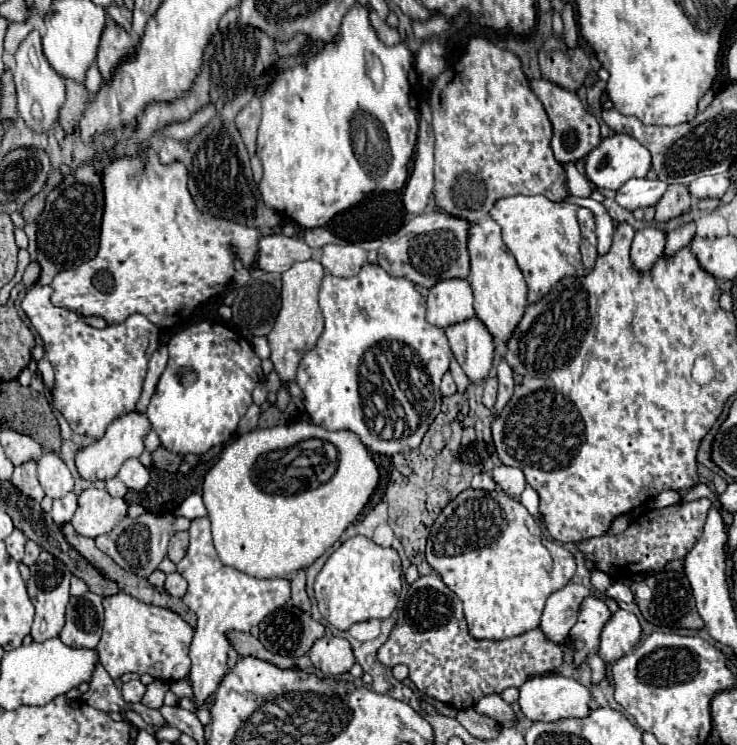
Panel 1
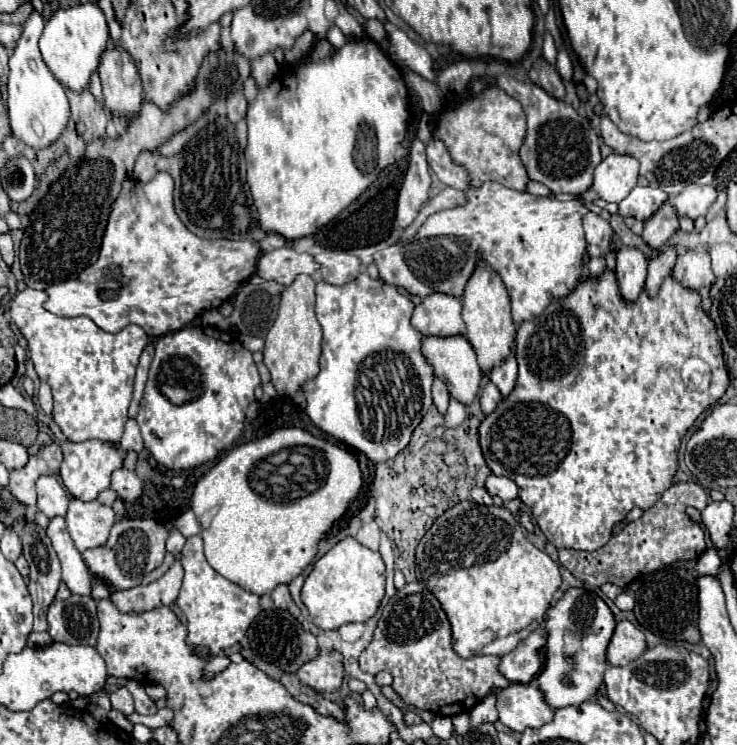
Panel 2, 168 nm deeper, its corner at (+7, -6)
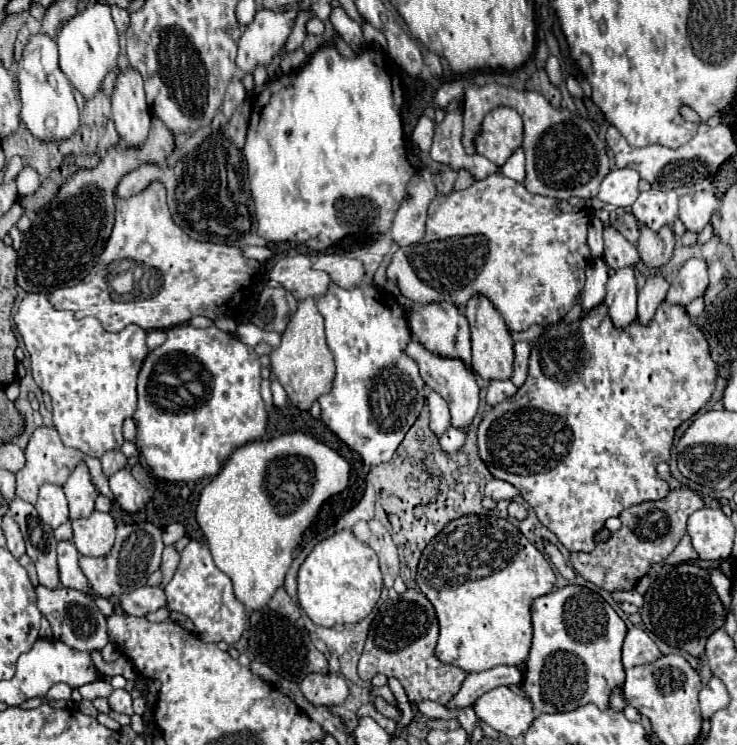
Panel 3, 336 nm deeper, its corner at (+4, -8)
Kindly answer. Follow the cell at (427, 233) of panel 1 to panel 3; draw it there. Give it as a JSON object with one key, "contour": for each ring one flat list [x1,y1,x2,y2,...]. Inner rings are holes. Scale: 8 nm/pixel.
{"contour":[[491,174,487,176,485,180,477,180,473,186,461,190,461,192,451,192,447,196,437,196,431,206,429,206,429,218,427,218,427,234,423,240,429,240,425,244,413,244,413,246,405,246,405,248,399,248,395,254,393,254,393,260,387,268,387,278,393,280,401,294,413,302,419,302,419,304,431,304,431,302,451,302,455,304,457,308,463,308,467,304,467,300,475,294,483,294,491,300,491,304,499,310,499,314,503,316,505,320,505,326,511,330,511,332,525,332,527,328,535,326,535,324,541,324,541,326,547,326,547,324,557,324,577,302,577,298,581,296,583,292,583,286,585,286,585,270,591,262,591,252,589,252,589,244,587,244,587,228,589,228,589,212,587,210,581,210,581,208,575,208,571,206,567,200,559,200,557,198,545,198,545,196,535,196,535,194,529,194,527,188,503,174]]}

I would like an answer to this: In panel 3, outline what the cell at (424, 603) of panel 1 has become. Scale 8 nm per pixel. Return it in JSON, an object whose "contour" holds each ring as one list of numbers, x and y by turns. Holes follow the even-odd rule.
{"contour":[[407,590,397,600,387,600,385,604,379,606,371,622,363,654,359,658,359,678,371,680,375,674,395,676,405,688,407,698,411,702,419,700,435,700,439,704,449,702,451,696,459,692,467,672,443,664,435,658,437,636,439,636,437,616,425,594,417,590]]}

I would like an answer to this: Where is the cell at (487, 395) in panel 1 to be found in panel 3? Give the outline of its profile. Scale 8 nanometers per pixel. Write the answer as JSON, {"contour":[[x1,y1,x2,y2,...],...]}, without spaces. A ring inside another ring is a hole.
{"contour":[[493,380,487,388,487,404,495,406,517,392,517,386,511,380]]}

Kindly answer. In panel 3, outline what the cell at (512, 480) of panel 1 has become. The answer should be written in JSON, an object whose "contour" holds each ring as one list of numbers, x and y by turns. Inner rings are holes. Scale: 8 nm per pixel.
{"contour":[[493,478,487,486,485,486,485,496,487,498,493,498,493,500,513,500,515,496,519,496,519,490,505,482,505,480,497,480]]}

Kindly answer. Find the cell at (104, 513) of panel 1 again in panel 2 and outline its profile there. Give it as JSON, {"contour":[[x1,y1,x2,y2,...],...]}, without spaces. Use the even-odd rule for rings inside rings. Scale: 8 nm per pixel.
{"contour":[[74,498,68,506,66,524,78,552,84,552,88,548,104,546,114,524,114,512,98,500,84,502]]}

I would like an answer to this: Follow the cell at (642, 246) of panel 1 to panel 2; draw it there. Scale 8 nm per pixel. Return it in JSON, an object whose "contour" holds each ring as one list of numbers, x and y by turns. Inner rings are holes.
{"contour":[[620,246,616,256,616,278,620,284,620,294,626,300,636,300,646,282,646,268,648,258,630,246]]}

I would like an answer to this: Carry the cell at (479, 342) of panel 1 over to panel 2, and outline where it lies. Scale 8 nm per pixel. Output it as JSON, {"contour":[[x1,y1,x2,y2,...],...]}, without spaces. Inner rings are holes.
{"contour":[[426,336,422,344,422,352,428,358,428,362,434,366,434,374,442,378,450,390,450,396,460,400,462,404,470,404,480,388,482,372,476,360,476,352,466,336]]}

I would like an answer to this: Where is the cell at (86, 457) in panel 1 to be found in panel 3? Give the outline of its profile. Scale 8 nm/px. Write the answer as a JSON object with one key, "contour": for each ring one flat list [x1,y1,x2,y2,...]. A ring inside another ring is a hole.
{"contour":[[79,464,69,480,63,486,67,502,69,502,69,520,77,520,83,516,89,516,93,512,95,498,99,496,97,488,93,486,89,478,89,470,85,464]]}

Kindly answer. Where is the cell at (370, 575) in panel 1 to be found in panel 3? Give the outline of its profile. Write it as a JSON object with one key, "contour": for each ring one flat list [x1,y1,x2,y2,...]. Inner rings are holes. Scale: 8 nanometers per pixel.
{"contour":[[341,530,313,546,297,574,297,598,305,614,317,624,331,628,335,624,355,624,369,616,379,600,383,578,375,552,359,542,351,530]]}

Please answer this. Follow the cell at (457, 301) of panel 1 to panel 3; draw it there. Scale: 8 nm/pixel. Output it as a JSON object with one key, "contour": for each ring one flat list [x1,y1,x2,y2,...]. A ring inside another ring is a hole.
{"contour":[[433,302,425,304,421,310,411,314,411,332,419,344,423,344,429,352,439,356,457,358,471,368,471,338,469,338,469,324,467,318,453,306,451,302]]}

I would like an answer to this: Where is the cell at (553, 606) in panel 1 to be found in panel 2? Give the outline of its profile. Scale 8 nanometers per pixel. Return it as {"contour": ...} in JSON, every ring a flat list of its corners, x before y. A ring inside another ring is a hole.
{"contour":[[538,626,516,650,502,656,502,662,498,670,510,680,510,682,530,682,534,680,542,670,542,650,546,646,546,630,544,626]]}

